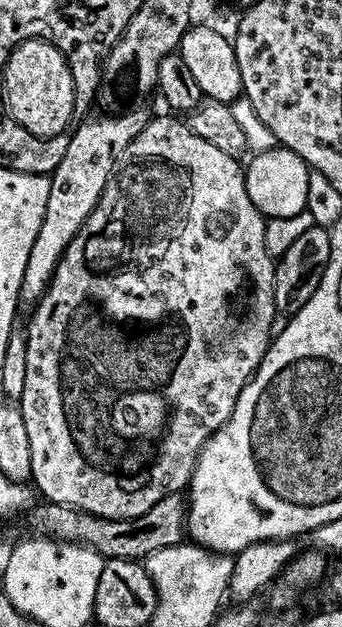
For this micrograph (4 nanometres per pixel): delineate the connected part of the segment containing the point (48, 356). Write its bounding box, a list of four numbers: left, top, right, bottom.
[19,113,278,519]

